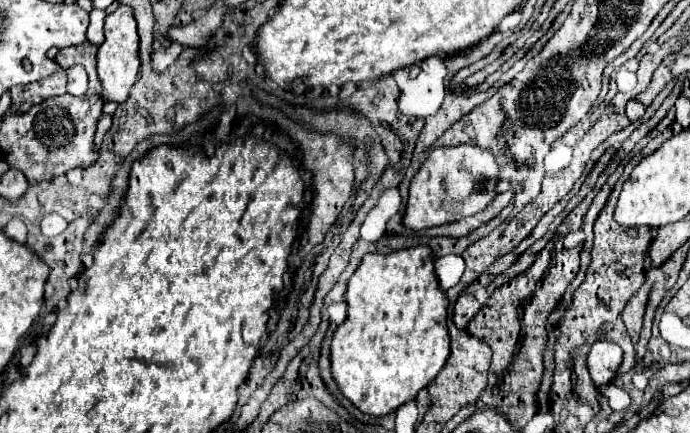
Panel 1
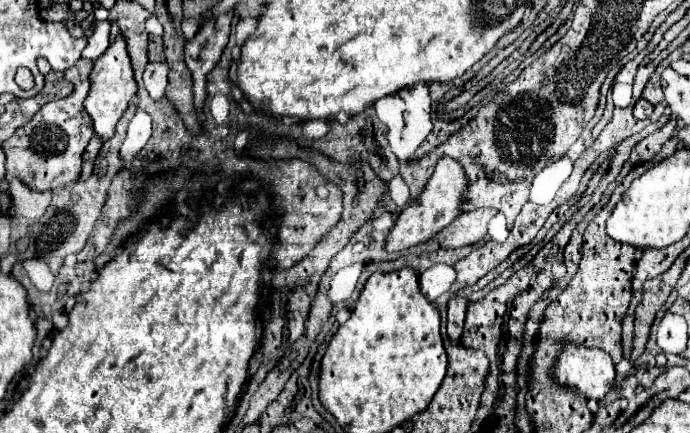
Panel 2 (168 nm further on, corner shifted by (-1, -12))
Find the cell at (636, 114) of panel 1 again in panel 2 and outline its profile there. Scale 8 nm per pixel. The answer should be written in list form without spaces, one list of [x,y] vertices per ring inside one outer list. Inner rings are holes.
[[[640,98],[640,100],[636,102],[636,106],[634,106],[634,116],[636,116],[638,120],[646,120],[646,118],[650,118],[652,110],[654,110],[654,106],[652,106],[646,98]]]

